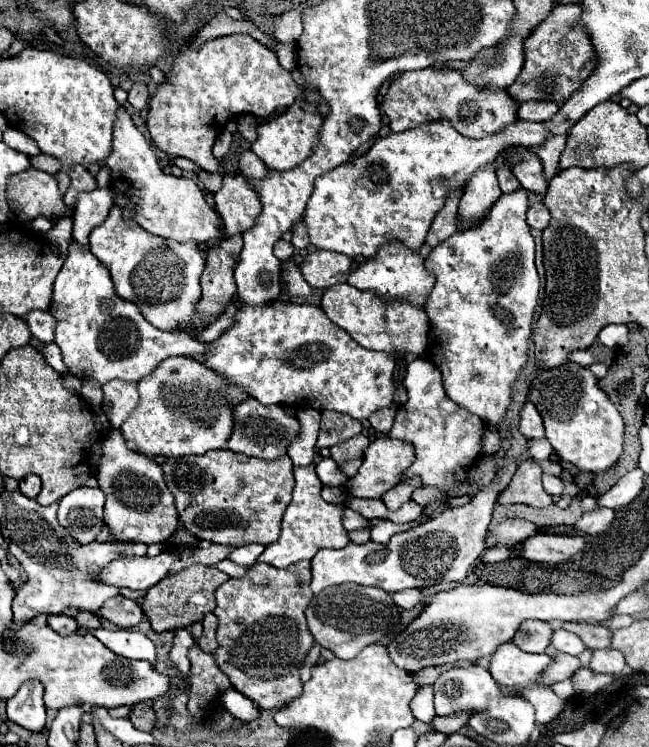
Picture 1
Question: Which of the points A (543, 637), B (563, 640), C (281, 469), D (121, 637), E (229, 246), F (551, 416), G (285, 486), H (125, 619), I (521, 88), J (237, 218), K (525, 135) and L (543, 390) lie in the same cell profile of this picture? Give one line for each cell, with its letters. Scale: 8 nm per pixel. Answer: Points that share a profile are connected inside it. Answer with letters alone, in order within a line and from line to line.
A
B
C G
D
E
F L
H
I
J
K

